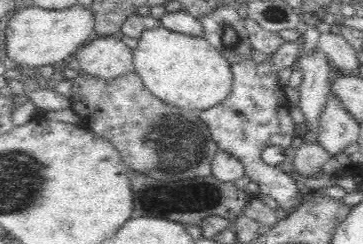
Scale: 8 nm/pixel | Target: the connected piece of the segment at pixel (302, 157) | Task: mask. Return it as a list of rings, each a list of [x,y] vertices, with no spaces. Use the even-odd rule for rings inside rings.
[[[306,140],[296,149],[293,164],[297,179],[321,174],[321,167],[330,158],[329,153],[316,140]]]

